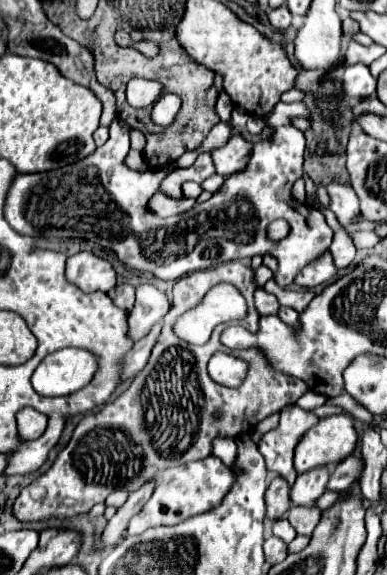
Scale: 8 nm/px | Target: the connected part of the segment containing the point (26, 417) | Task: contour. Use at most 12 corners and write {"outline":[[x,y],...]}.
{"outline":[[31,407],[16,420],[21,441],[39,439],[47,417]]}

